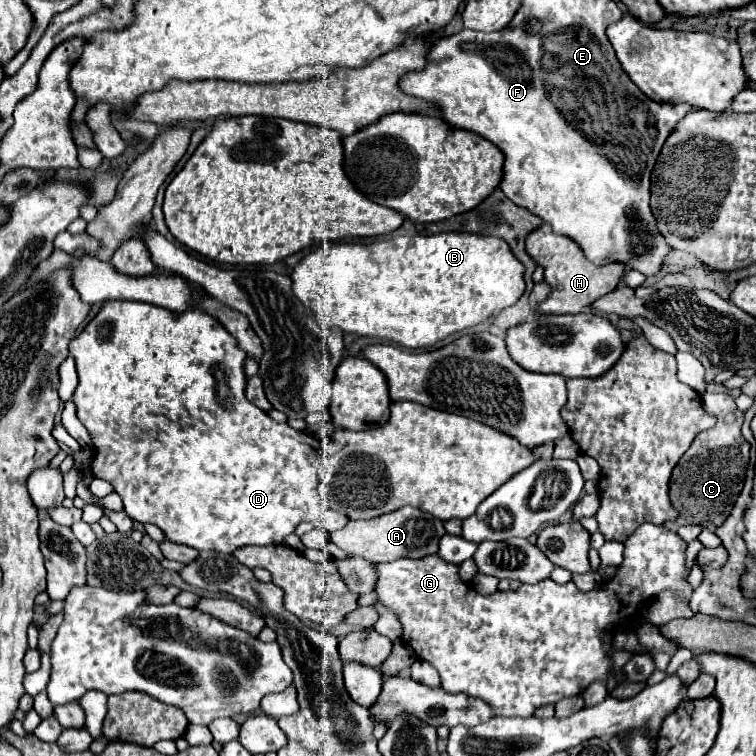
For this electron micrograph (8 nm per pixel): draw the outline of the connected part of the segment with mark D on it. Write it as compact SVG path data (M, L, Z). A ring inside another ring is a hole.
M107 301L103 309L91 319L91 323L83 329L83 333L69 343L69 353L77 361L79 385L75 389L73 401L77 405L77 415L85 429L93 439L93 461L91 471L95 477L109 481L115 491L123 497L125 513L139 523L157 525L167 541L189 545L197 551L221 551L233 553L237 547L245 545L281 545L287 535L295 531L295 527L303 521L313 521L317 513L317 467L321 459L321 443L317 437L307 435L303 431L291 429L287 423L275 423L269 415L265 415L259 407L245 399L247 377L243 373L245 355L239 351L235 339L205 311L187 311L183 315L175 315L175 311L167 311L163 307L155 307L151 303L139 301Z

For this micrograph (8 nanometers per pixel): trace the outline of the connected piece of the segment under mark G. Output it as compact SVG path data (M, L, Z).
M643 523L635 529L633 535L629 535L625 539L625 553L623 553L623 563L617 567L615 575L609 577L605 583L601 583L599 587L591 589L591 591L581 591L577 589L577 585L573 581L565 583L565 585L559 585L555 583L553 579L543 579L535 585L521 585L517 591L495 591L491 595L481 595L479 591L475 591L473 587L469 587L461 577L459 577L459 565L455 563L447 563L445 559L441 559L439 555L427 555L423 559L397 559L397 561L391 561L391 563L377 563L375 565L377 569L377 583L375 583L375 593L377 593L377 599L381 605L385 605L389 611L393 611L397 615L397 619L401 621L401 627L403 627L403 641L415 651L417 657L425 659L427 663L431 663L439 675L441 675L441 687L449 693L465 693L469 697L479 697L483 699L487 705L491 705L493 709L493 715L495 717L531 717L539 707L545 707L545 705L555 705L559 703L561 699L567 699L567 697L575 697L575 695L581 695L591 683L595 681L609 681L609 679L615 679L615 683L625 683L625 675L623 675L623 667L625 663L633 657L631 651L625 651L625 649L615 649L613 641L609 643L609 649L605 647L605 641L599 637L601 631L609 631L613 633L613 627L625 627L633 615L637 615L641 609L643 609L643 603L651 601L655 595L659 595L661 591L665 589L671 589L675 595L679 597L685 597L689 599L693 595L693 587L691 583L687 581L689 577L689 571L687 571L687 543L673 531L669 531L665 525L653 525L653 523Z

